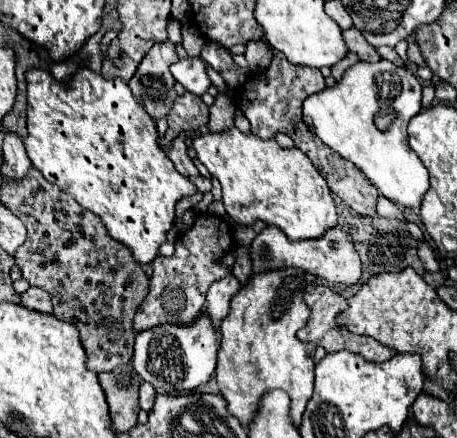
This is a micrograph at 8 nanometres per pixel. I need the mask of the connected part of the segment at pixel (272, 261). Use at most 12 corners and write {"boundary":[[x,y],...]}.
{"boundary":[[268,226],[252,240],[256,274],[294,266],[356,284],[360,258],[340,228],[290,242]]}

